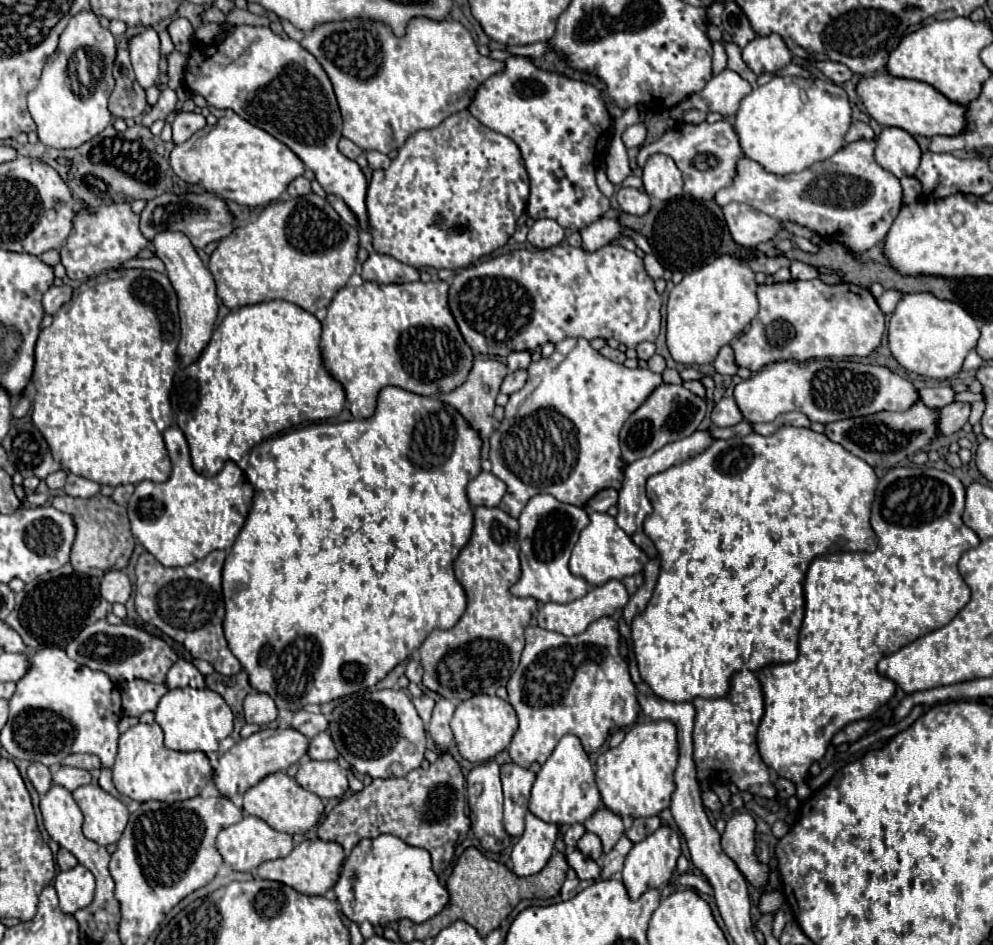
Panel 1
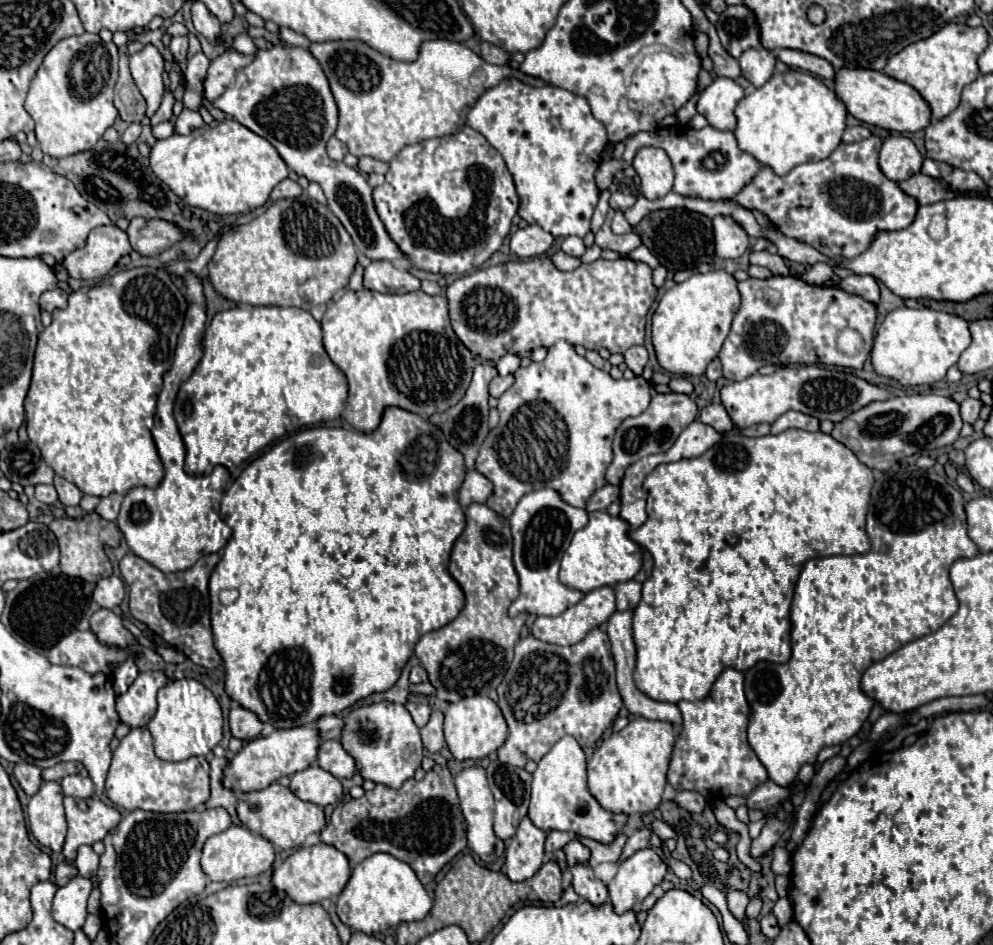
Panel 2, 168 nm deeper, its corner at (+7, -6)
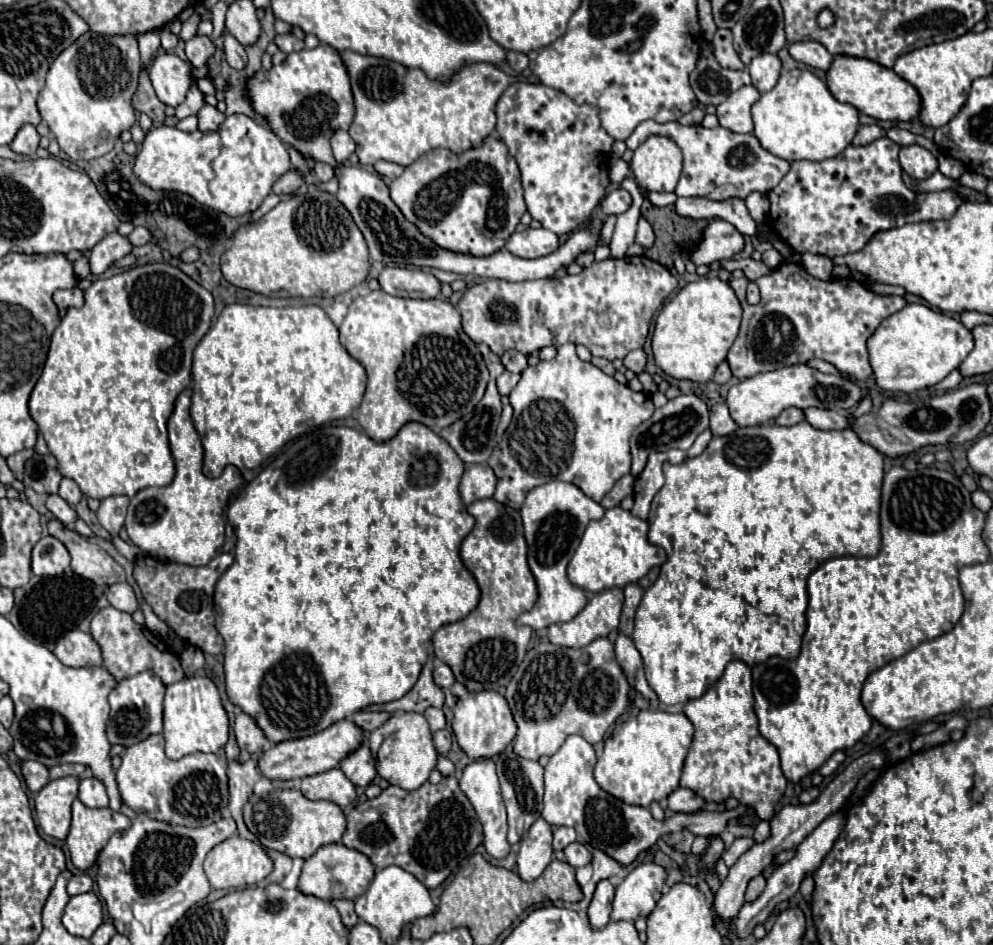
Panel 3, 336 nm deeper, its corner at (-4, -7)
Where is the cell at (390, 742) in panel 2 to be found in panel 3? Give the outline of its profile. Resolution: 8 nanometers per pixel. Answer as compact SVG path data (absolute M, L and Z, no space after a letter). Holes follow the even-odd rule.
M417 712L393 714L391 720L383 724L383 728L377 728L369 734L369 748L377 760L377 774L403 790L417 790L423 786L437 764L437 752L431 740L429 724L425 716Z

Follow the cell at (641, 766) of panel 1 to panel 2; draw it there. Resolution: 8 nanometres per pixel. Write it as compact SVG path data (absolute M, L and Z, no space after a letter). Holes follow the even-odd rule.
M634 717L622 731L602 741L588 761L588 789L596 801L614 813L648 815L660 801L666 787L666 771L674 749L674 725L670 721L652 721Z

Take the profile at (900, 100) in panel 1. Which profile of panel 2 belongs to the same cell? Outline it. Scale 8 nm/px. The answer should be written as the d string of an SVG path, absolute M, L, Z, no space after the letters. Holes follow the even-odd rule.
M842 67L834 75L834 93L846 105L848 113L852 113L858 121L882 127L886 131L914 133L924 129L930 121L930 107L920 97L920 93L914 87L892 79L882 71Z

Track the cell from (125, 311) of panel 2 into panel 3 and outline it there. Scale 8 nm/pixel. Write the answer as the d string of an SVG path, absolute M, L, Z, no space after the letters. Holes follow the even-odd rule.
M159 262L145 264L145 266L133 266L117 276L101 278L93 282L89 290L85 292L85 304L77 310L75 308L67 310L61 324L53 332L53 342L49 346L43 374L31 392L29 412L33 420L37 422L38 432L43 434L51 454L57 458L59 472L75 480L85 496L103 500L109 496L125 494L131 498L143 488L171 484L175 476L175 464L173 464L173 456L171 456L169 440L167 440L167 418L173 412L173 402L177 394L191 384L191 356L193 356L195 344L199 344L199 340L205 336L207 328L211 326L211 318L213 318L213 296L203 286L199 286L195 280L191 280L187 274L183 274L179 268L171 264L159 264Z

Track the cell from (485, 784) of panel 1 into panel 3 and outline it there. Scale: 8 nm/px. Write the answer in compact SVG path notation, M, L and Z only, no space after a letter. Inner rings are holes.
M491 758L485 760L475 760L471 764L467 764L467 768L463 770L463 776L459 780L461 790L465 792L465 796L469 798L469 802L473 804L477 818L483 826L483 846L485 850L493 856L493 858L505 858L511 850L505 834L507 834L507 814L505 814L505 806L503 806L503 798L501 798L501 790L499 790L499 780L495 774L495 762Z

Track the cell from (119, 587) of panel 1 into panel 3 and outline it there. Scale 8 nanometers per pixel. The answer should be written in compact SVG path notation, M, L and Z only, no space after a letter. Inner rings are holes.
M119 582L119 584L113 584L105 590L105 596L109 600L109 604L117 610L123 610L123 612L133 612L137 610L137 598L135 598L135 592L133 588L127 584L127 582Z

